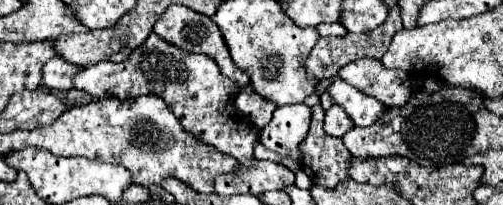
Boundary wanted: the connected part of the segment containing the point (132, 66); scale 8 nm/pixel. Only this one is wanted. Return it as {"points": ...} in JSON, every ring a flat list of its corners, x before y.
{"points":[[155,32,141,46,137,46,125,62,99,62,79,72,73,84,77,90,85,90,95,98,127,100,141,94,157,94,167,102,181,126,199,136,199,140,235,156,239,162,243,162,243,166,251,166,255,160,253,148,259,142,259,130,247,116,235,116,235,98,239,94,239,86,221,74,213,58,183,52]]}

